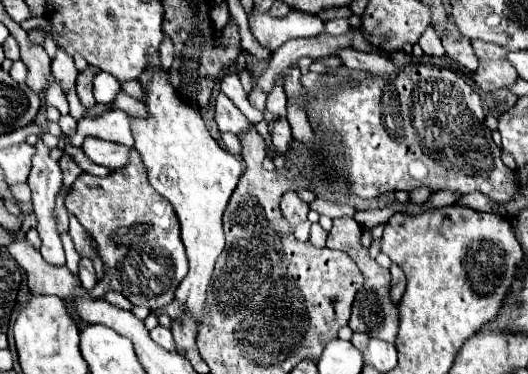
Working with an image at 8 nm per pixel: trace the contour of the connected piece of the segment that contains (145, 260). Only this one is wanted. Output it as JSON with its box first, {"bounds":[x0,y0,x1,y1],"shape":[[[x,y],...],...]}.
{"bounds":[65,149,187,311],"shape":[[[131,149],[125,167],[111,171],[107,177],[81,173],[65,201],[69,213],[79,219],[95,241],[103,261],[103,279],[91,291],[93,297],[117,291],[133,305],[143,305],[151,311],[173,301],[179,281],[187,275],[187,255],[179,235],[179,221],[173,205],[151,187],[147,167],[137,149]]]}

